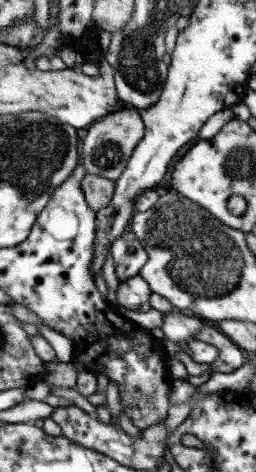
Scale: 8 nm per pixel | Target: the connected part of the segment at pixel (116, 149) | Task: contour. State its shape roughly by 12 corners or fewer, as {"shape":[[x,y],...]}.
{"shape":[[119,107],[82,140],[86,173],[114,182],[146,129]]}

